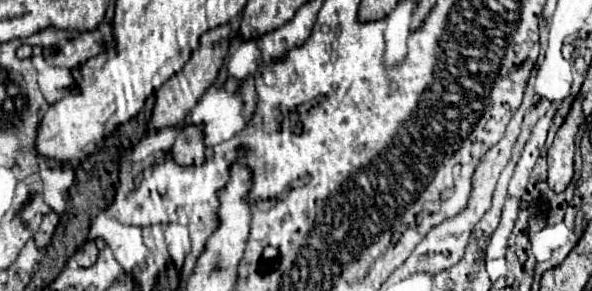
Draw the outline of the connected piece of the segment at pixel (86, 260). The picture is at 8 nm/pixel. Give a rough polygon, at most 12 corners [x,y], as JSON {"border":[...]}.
{"border":[[87,240],[77,252],[75,262],[83,268],[97,260],[97,246]]}

